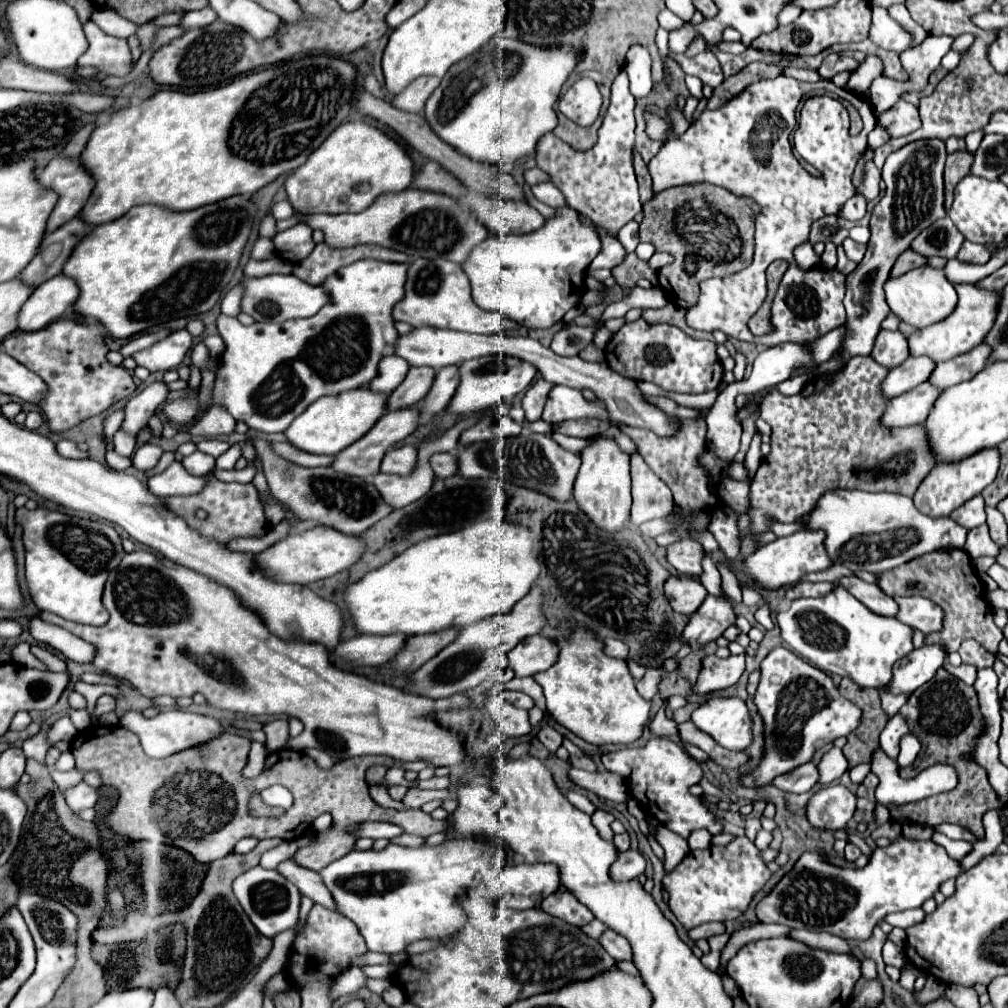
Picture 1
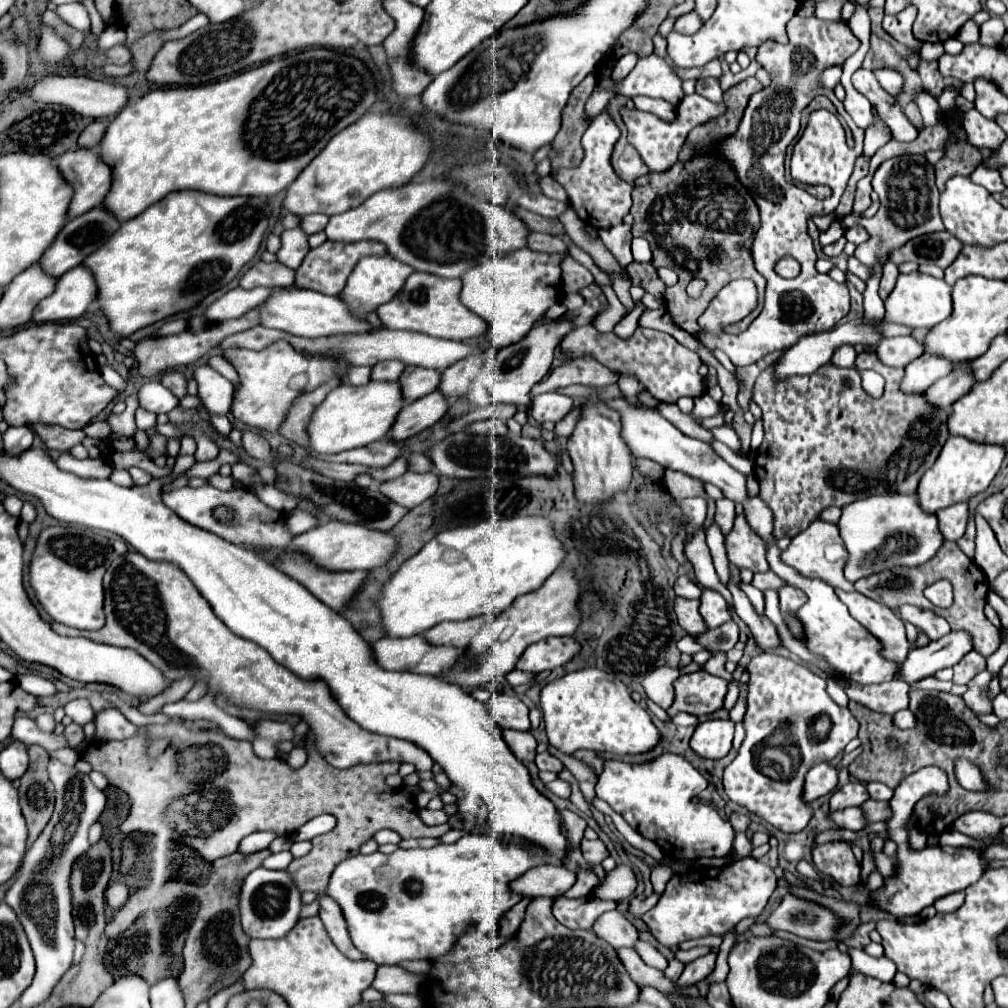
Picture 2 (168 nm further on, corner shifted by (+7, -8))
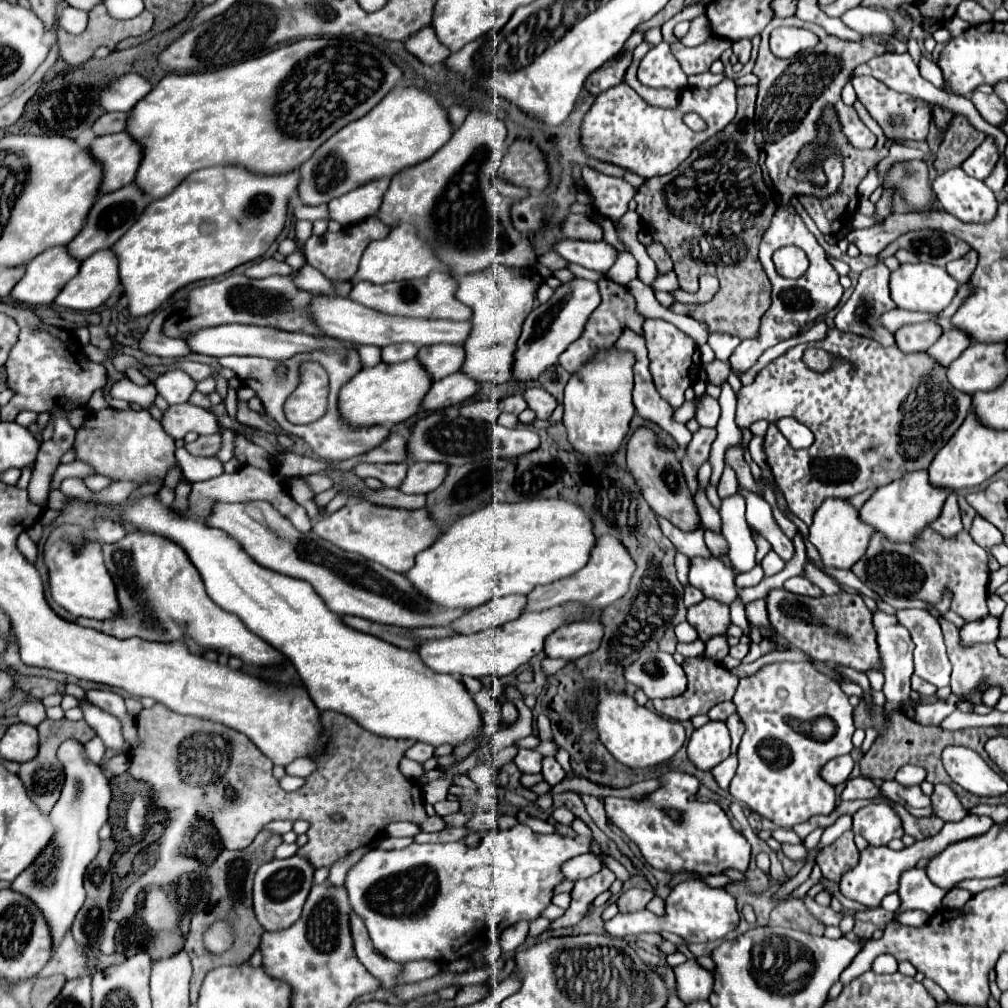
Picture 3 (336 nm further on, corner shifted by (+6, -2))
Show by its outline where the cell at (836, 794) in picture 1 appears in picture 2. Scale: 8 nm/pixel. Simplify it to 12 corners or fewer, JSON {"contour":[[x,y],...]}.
{"contour":[[861,807],[831,813],[837,827],[863,831],[867,819]]}

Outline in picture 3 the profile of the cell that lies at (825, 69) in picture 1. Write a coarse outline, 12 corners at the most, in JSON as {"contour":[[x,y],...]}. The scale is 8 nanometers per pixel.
{"contour":[[874,77],[852,79],[886,137],[926,139],[926,101]]}

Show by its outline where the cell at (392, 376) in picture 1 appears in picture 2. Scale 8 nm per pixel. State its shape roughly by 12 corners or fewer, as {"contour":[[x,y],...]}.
{"contour":[[381,361],[373,367],[373,381],[397,381],[405,365]]}

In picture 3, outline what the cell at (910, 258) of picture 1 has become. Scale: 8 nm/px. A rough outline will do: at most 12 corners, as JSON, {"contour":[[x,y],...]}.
{"contour":[[890,269],[862,271],[834,323],[888,347],[894,335],[878,323],[894,309]]}

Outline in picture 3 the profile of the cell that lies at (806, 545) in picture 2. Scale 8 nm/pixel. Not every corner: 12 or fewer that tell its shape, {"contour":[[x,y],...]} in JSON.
{"contour":[[842,499],[814,513],[808,541],[824,567],[850,569],[872,527]]}

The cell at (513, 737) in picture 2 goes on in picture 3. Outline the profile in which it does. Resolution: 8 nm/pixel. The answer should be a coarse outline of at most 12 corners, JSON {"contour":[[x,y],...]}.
{"contour":[[518,749],[514,759],[522,773],[540,773],[542,755],[534,749]]}

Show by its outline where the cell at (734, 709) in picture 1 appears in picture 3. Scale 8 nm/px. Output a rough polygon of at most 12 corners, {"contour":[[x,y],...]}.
{"contour":[[708,721],[688,739],[690,761],[708,771],[730,755],[730,731]]}

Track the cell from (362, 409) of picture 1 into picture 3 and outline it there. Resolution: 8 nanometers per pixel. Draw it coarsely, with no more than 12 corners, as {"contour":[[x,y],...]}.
{"contour":[[416,359],[362,369],[340,389],[354,429],[396,425],[432,381]]}

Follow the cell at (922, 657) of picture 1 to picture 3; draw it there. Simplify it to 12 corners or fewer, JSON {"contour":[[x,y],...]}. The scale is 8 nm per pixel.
{"contour":[[998,619],[970,621],[960,627],[964,647],[998,639]]}

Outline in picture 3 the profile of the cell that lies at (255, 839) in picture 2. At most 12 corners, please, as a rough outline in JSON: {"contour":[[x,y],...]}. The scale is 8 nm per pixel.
{"contour":[[272,821],[262,827],[276,835],[284,835],[292,829],[292,821]]}

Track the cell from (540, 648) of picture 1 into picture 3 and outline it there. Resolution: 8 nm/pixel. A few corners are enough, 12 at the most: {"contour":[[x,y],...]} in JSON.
{"contour":[[574,621],[544,641],[548,657],[576,661],[600,645],[600,621]]}

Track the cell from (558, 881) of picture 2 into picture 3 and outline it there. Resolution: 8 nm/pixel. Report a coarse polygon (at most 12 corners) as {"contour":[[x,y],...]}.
{"contour":[[580,855],[562,863],[568,881],[586,879],[600,871],[596,855]]}

